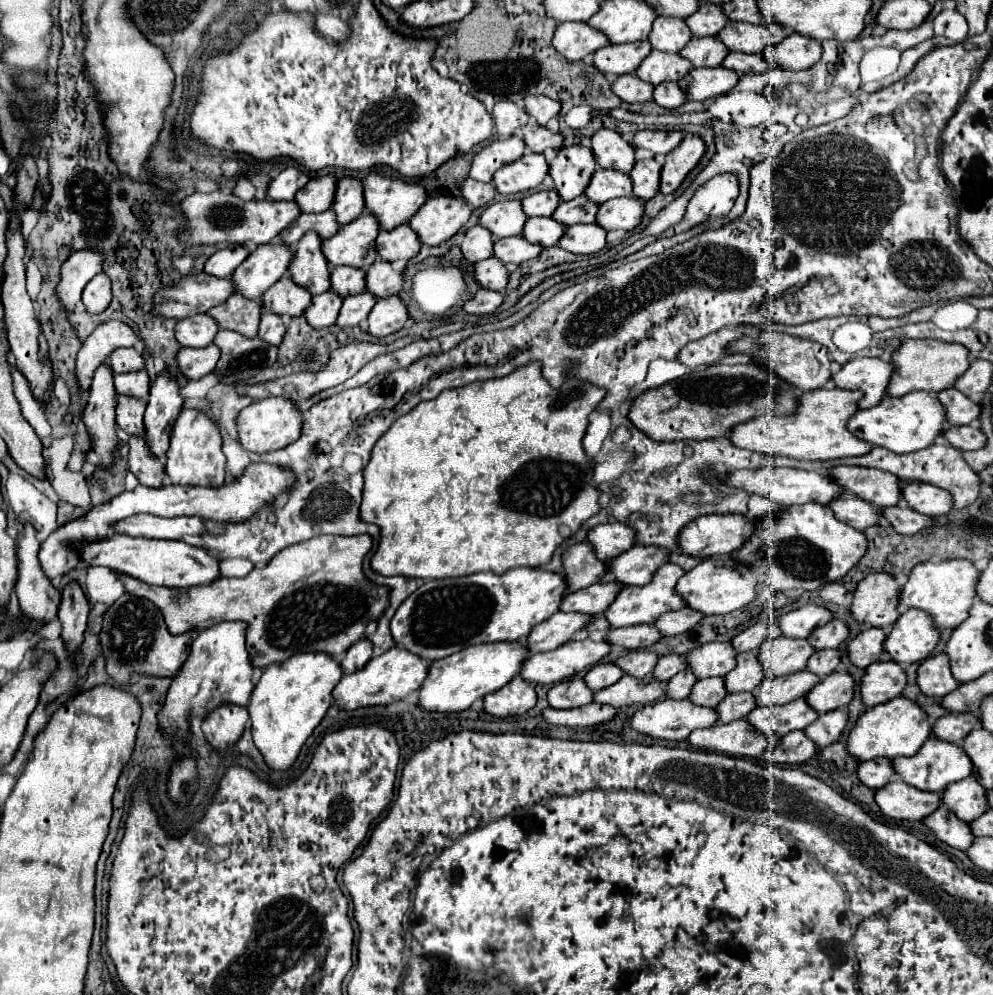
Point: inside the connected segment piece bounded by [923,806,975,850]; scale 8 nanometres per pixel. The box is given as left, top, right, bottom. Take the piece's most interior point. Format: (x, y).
(947, 827)

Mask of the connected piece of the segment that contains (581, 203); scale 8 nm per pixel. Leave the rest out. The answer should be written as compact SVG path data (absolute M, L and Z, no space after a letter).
M581 194L569 202L561 202L557 212L553 214L553 218L565 226L573 226L573 224L581 224L581 222L587 224L587 222L597 220L597 210L599 210L599 204L595 204L585 194Z

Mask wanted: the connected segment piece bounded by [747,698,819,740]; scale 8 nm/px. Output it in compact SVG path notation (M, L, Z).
M797 698L783 706L757 706L747 720L773 740L785 736L793 730L805 730L811 722L815 722L819 714L807 704L807 700Z

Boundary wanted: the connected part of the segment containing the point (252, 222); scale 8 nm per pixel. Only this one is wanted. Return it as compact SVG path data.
M215 190L209 194L195 192L181 202L181 208L183 208L183 214L189 218L187 230L185 234L181 234L181 240L187 244L217 244L217 242L243 244L249 240L255 244L267 244L267 242L273 242L301 214L297 202L293 200L291 202L275 202L275 200L245 202L221 190Z

